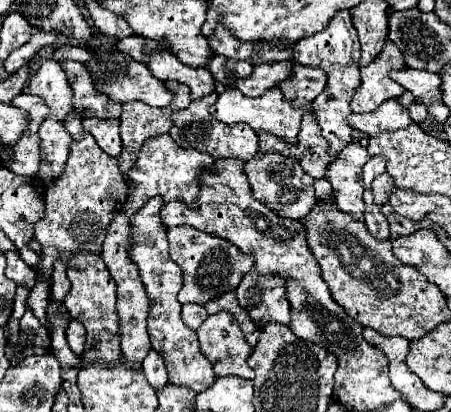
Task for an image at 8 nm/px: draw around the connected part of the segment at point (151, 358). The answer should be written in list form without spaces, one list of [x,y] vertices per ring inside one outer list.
[[[150,350],[150,354],[148,354],[146,360],[142,362],[142,372],[144,372],[148,384],[150,384],[156,392],[164,390],[164,386],[168,384],[168,374],[166,374],[164,360],[162,360],[160,354],[156,354],[154,350]]]

